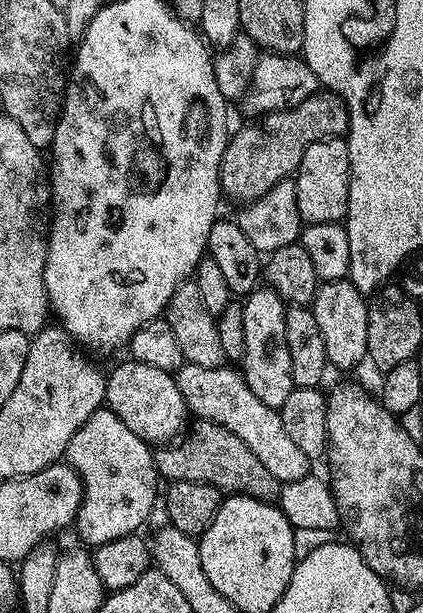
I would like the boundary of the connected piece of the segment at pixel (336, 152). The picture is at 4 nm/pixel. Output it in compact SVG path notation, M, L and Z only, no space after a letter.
M344 138L320 139L303 153L295 172L297 204L302 220L310 223L341 223L349 208L349 144Z

